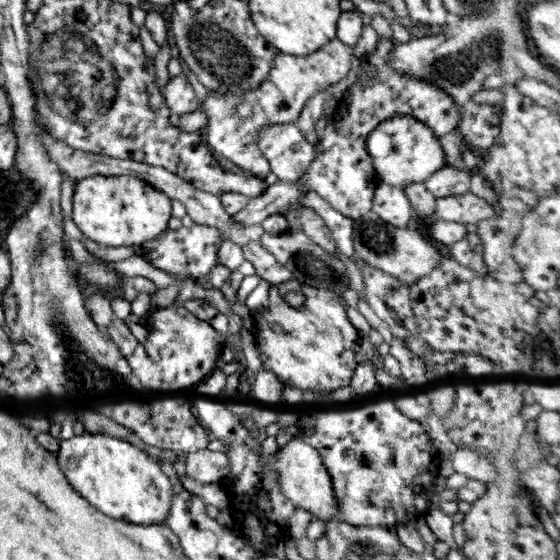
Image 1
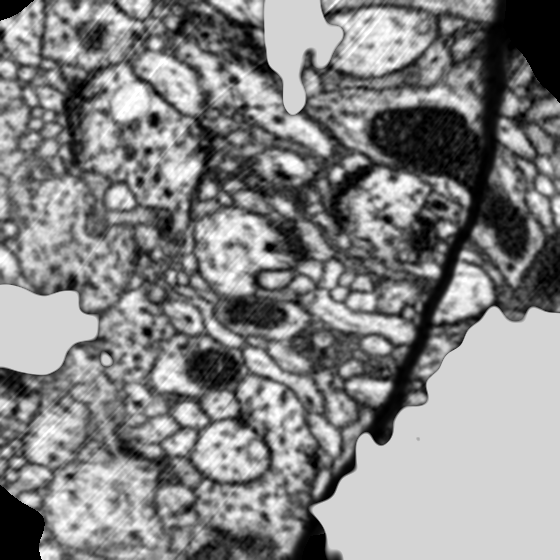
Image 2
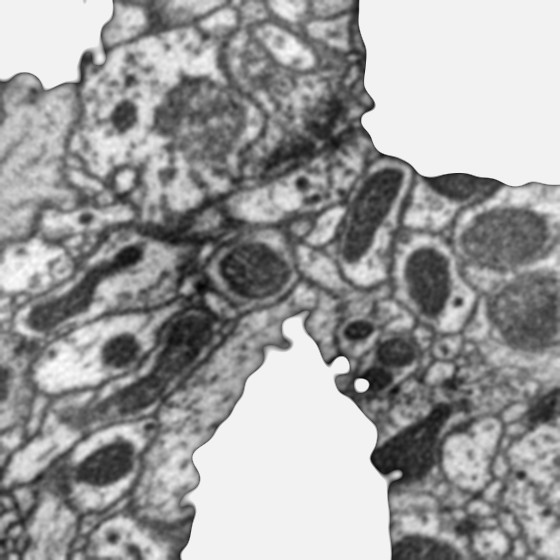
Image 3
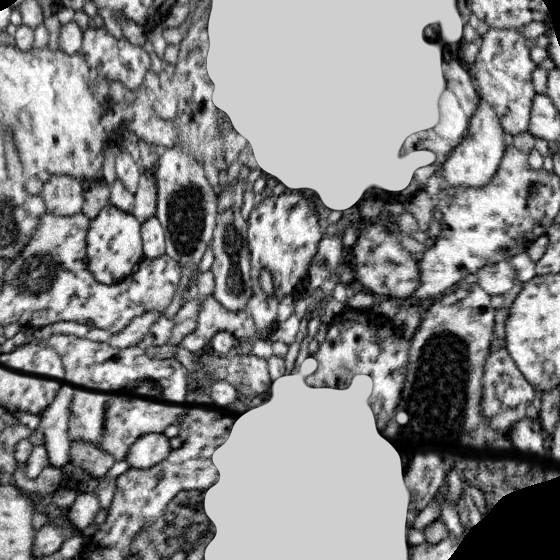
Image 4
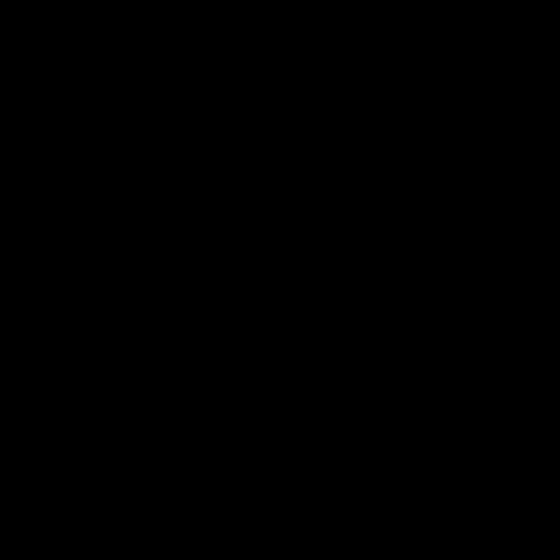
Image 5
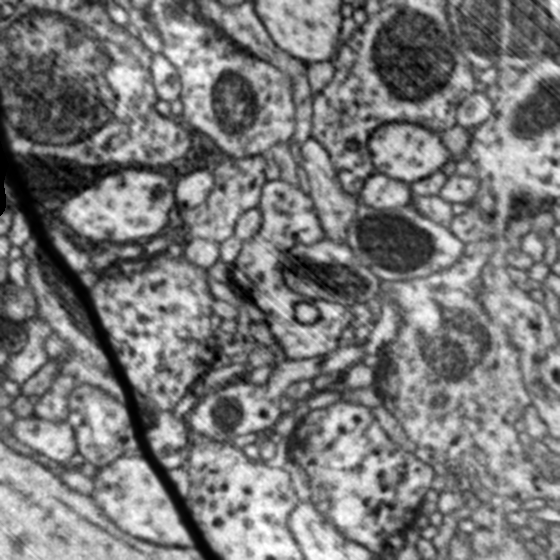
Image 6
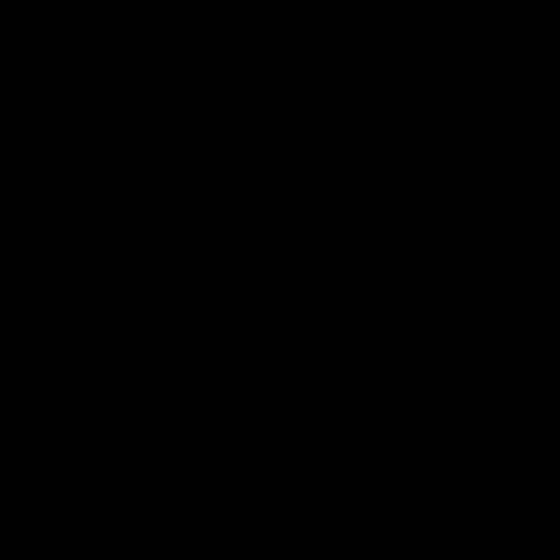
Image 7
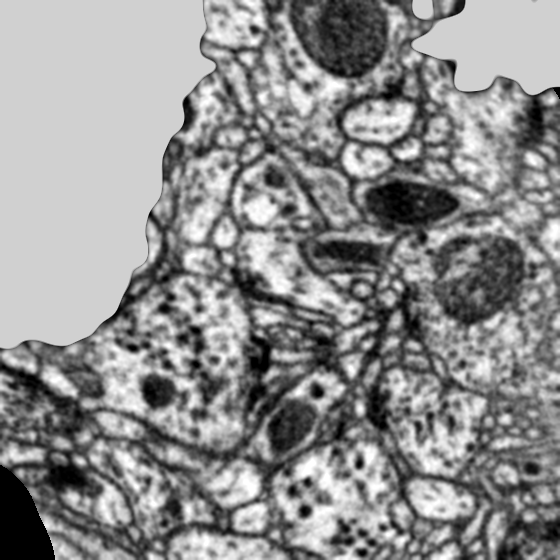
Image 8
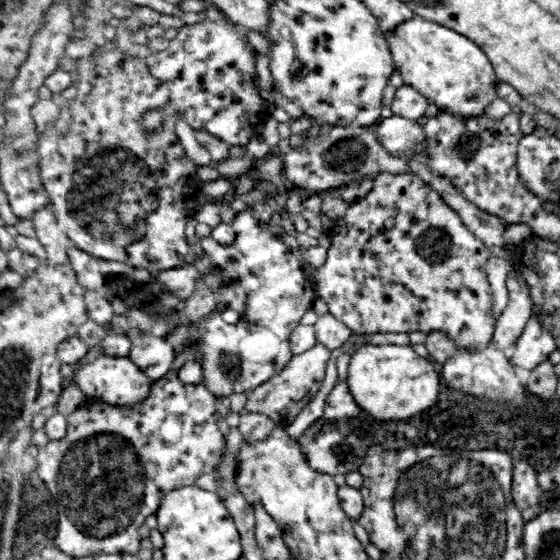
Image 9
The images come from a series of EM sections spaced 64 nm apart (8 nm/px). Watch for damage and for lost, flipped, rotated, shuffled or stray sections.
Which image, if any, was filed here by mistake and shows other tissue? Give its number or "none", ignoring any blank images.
3

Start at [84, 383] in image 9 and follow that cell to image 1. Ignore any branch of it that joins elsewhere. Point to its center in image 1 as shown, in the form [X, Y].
[404, 152]

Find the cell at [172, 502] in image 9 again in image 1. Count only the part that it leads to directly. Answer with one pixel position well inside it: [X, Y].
[295, 9]

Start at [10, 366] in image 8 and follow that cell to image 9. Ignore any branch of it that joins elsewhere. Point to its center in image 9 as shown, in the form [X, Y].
[535, 343]

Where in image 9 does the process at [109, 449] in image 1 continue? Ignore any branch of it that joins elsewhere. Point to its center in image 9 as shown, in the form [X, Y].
[450, 70]

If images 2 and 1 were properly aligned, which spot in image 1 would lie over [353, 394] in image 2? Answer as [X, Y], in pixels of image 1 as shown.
[267, 157]

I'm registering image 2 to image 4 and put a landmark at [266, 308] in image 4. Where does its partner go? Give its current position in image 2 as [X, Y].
[300, 285]

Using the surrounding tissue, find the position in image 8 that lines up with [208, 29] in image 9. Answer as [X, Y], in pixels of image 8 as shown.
[457, 460]

